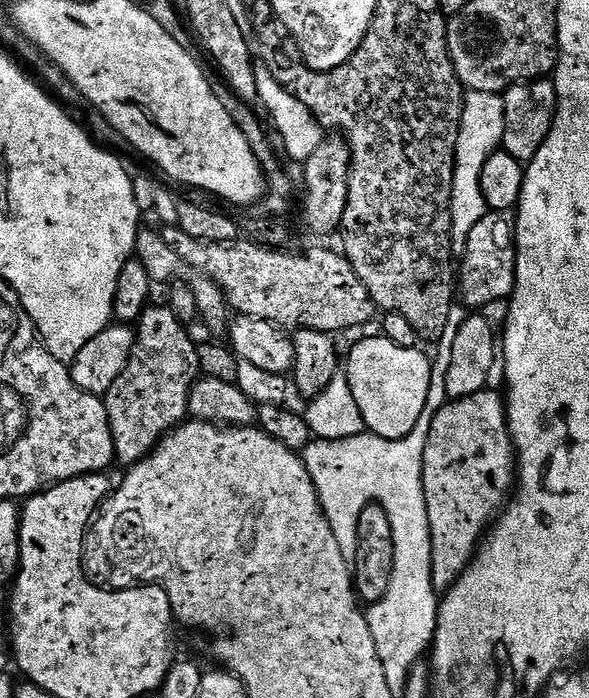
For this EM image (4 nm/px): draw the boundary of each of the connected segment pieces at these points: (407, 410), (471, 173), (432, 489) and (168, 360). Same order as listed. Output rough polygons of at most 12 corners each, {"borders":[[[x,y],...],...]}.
{"borders":[[[382,334],[360,340],[346,375],[365,429],[414,430],[432,360]],[[468,92],[456,143],[452,250],[482,222],[482,166],[504,143],[498,92]],[[505,397],[449,399],[424,451],[432,585],[468,568],[513,488]],[[145,308],[102,397],[114,454],[151,456],[189,419],[197,341]]]}

